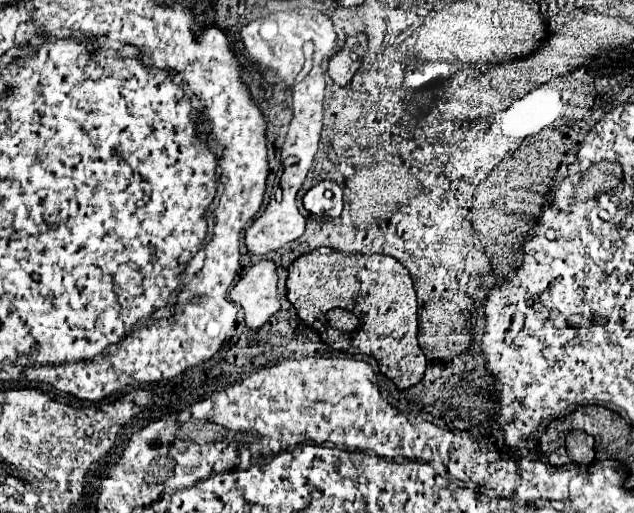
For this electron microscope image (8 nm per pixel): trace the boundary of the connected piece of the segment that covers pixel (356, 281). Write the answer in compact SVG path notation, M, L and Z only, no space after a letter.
M329 247L315 249L313 253L301 255L299 259L293 261L289 267L289 279L287 279L287 297L297 309L299 319L311 327L315 321L325 323L325 313L339 307L339 309L349 309L353 315L359 319L359 327L355 333L341 333L327 329L323 335L323 343L327 343L331 349L345 351L345 353L365 353L377 359L379 371L389 377L397 389L409 389L417 385L423 379L425 373L425 355L421 347L417 345L417 301L415 301L415 289L409 277L409 271L393 257L387 255L341 255Z

